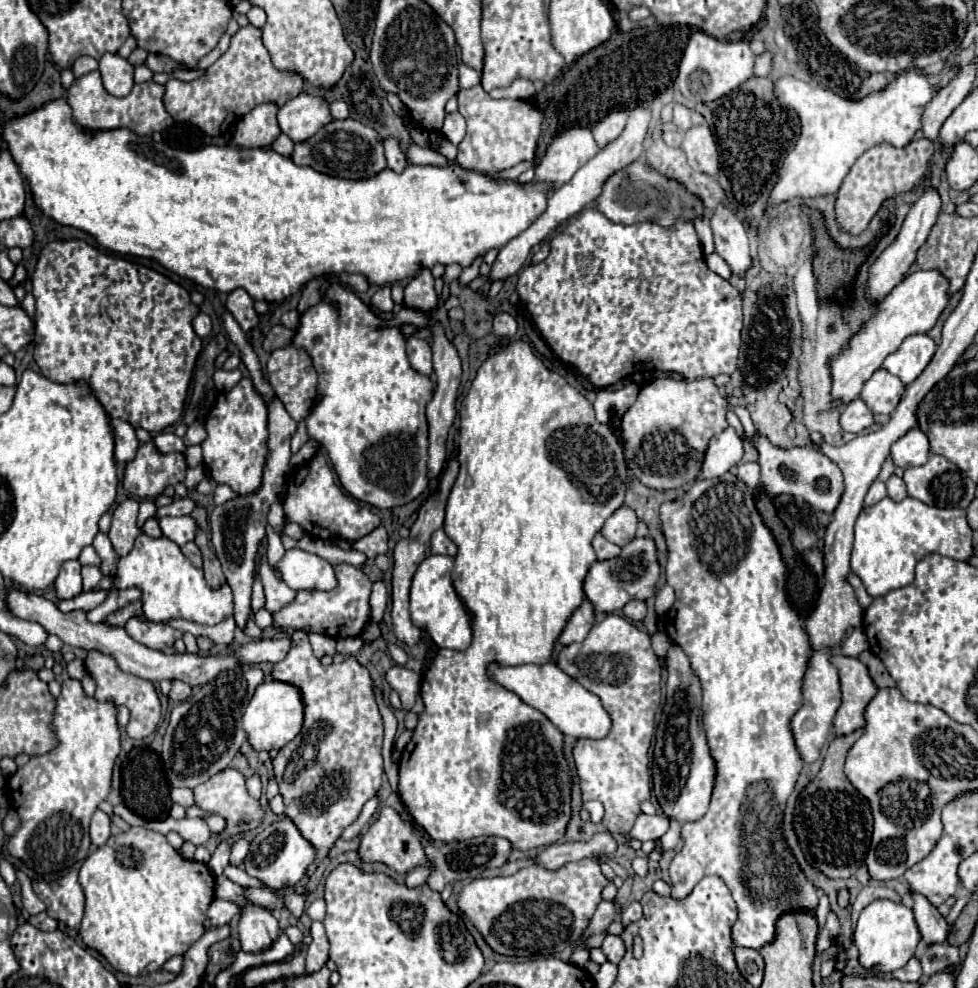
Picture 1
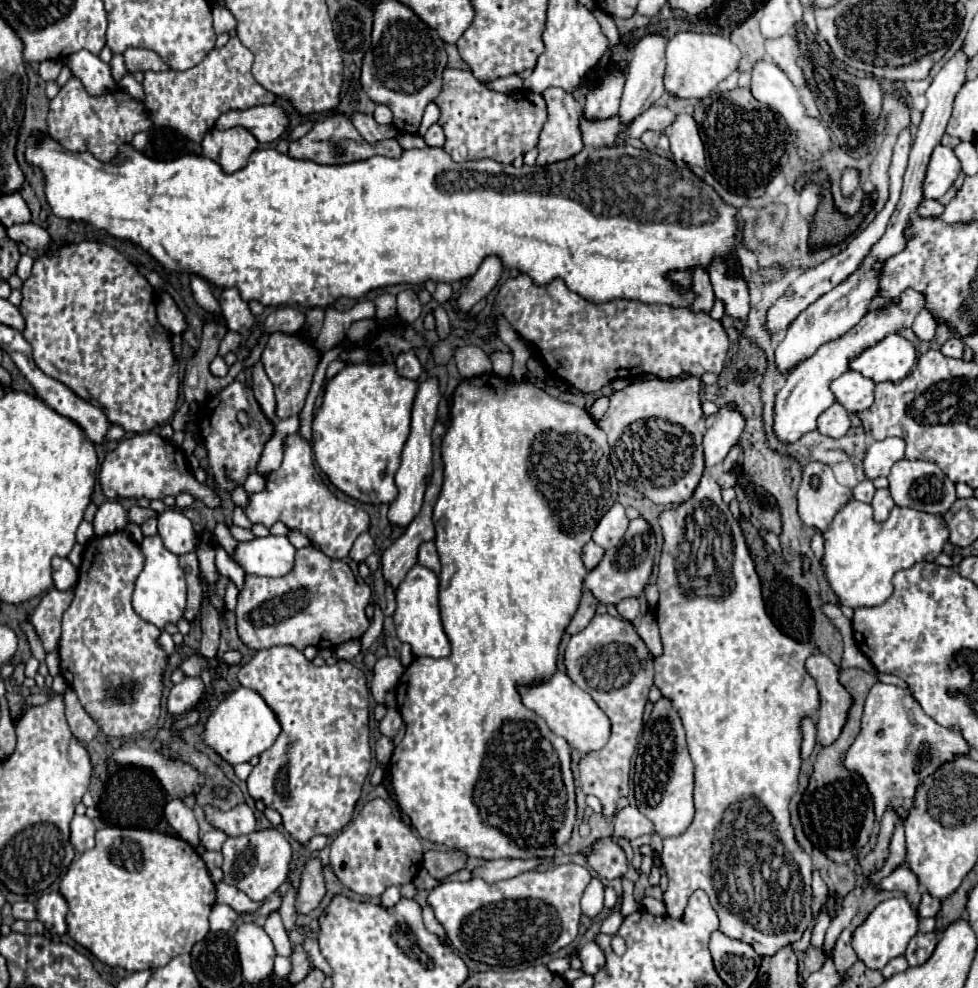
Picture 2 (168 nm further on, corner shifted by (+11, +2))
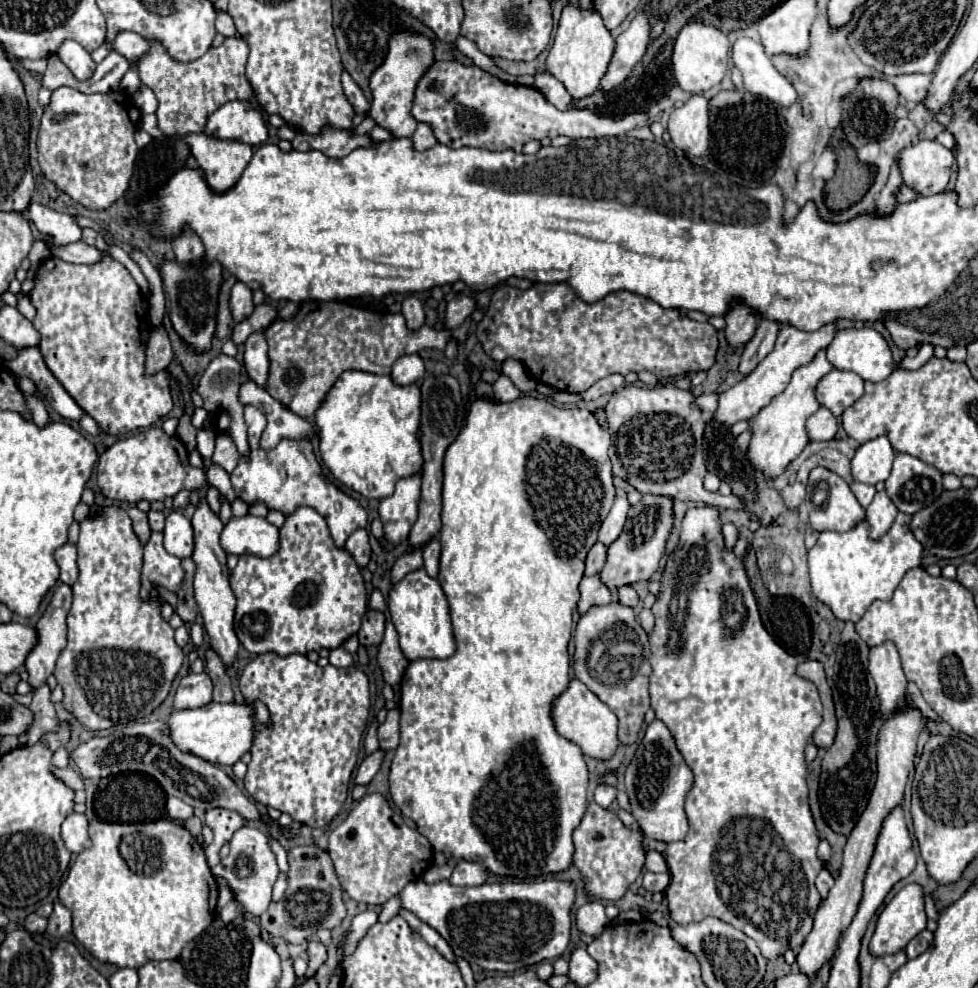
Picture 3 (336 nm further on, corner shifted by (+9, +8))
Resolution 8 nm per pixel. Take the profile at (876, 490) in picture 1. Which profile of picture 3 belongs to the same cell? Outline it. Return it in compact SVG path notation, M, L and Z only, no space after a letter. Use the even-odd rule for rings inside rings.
M853 482L851 484L851 492L855 494L855 498L859 500L859 504L863 508L867 508L875 496L875 486L869 486L869 484L861 484L861 482Z

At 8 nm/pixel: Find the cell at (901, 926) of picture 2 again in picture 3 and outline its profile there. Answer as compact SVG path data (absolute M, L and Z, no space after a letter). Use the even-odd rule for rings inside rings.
M907 884L905 888L901 888L891 898L891 902L879 914L877 928L875 928L875 934L873 934L871 944L869 944L871 954L881 958L885 954L893 954L893 952L903 950L909 944L909 940L913 940L921 930L925 930L925 924L927 924L927 916L925 916L925 894L923 894L923 888L919 884Z

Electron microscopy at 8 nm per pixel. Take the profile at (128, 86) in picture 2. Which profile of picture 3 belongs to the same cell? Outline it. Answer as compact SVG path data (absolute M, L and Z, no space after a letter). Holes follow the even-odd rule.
M141 86L141 88L133 94L133 100L135 100L135 106L137 106L143 114L155 114L155 112L157 112L157 98L155 98L155 94L153 94L147 86Z

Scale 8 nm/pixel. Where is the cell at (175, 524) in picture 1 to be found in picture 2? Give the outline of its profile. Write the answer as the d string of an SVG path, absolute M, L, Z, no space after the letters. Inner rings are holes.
M165 510L157 518L159 536L163 544L173 554L187 554L193 552L197 546L197 534L193 530L191 520L179 510Z

